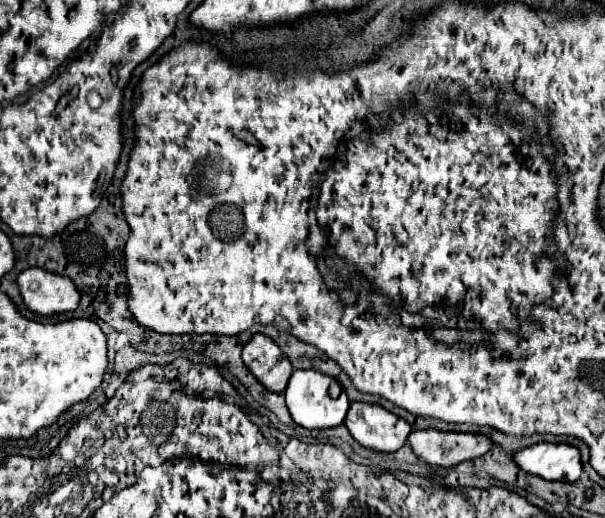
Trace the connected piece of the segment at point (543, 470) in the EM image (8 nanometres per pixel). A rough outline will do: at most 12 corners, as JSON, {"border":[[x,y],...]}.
{"border":[[537,443],[515,459],[527,473],[573,483],[583,473],[573,445]]}

